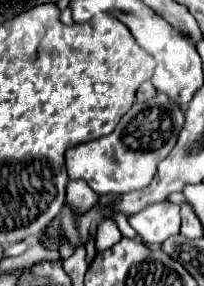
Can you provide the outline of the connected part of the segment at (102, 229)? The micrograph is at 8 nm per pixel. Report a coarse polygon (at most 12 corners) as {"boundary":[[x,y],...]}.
{"boundary":[[111,218],[97,228],[97,250],[103,252],[121,240],[121,232]]}

